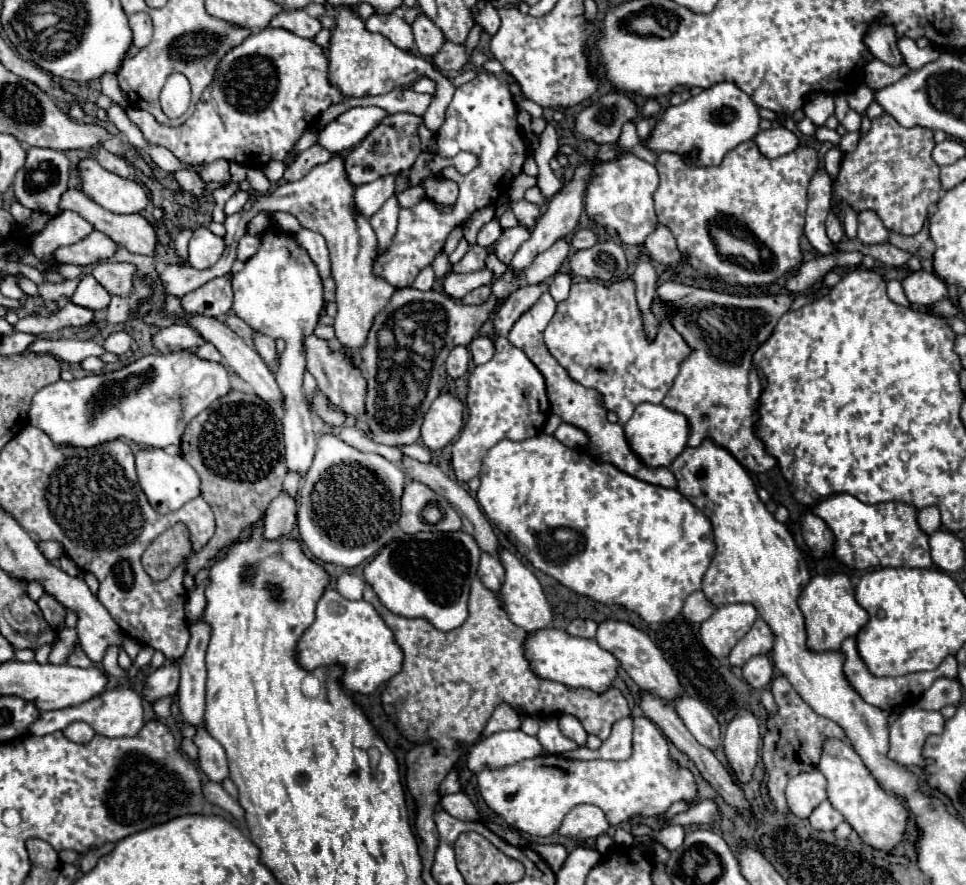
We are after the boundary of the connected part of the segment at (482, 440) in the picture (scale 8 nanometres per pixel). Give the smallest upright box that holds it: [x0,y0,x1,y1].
[451,337,549,481]

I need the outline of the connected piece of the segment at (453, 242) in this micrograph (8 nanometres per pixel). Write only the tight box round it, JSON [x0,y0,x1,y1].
[443,226,463,255]

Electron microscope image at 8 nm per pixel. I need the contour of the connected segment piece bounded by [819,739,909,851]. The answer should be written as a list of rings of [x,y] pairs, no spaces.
[[[825,739],[819,771],[827,779],[827,795],[831,805],[845,817],[845,821],[859,833],[859,837],[867,845],[885,851],[885,849],[893,849],[901,841],[909,819],[905,805],[901,803],[901,799],[883,791],[877,785],[877,781],[871,777],[871,773],[867,771],[855,749],[849,745],[849,741]]]

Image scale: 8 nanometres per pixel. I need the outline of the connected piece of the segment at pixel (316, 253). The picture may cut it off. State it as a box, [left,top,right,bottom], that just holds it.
[295,229,331,279]

